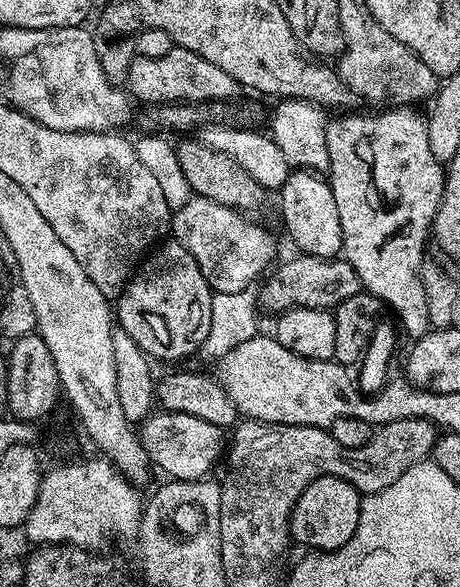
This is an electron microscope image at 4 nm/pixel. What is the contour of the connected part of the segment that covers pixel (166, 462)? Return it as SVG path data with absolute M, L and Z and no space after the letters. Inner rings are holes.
M166 410L153 412L138 427L141 445L151 464L159 466L171 480L178 481L203 480L209 474L207 472L223 456L226 447L226 435L223 433L219 425L207 423L194 415Z

